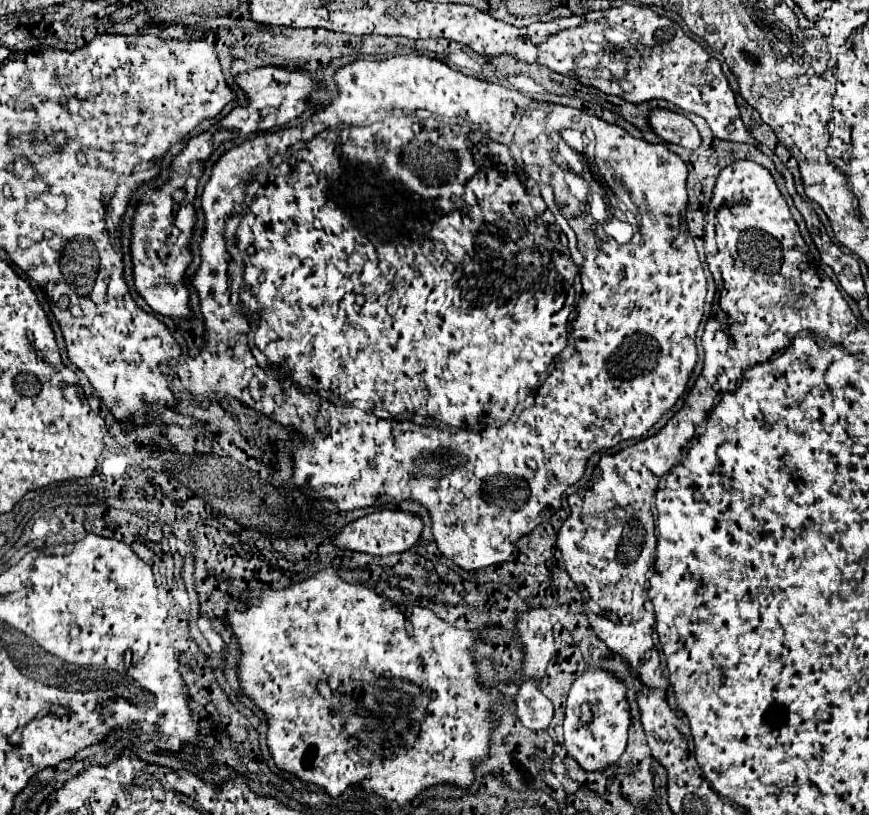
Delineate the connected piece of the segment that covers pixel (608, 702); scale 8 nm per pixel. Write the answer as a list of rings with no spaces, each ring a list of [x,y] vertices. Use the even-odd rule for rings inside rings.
[[[587,668],[583,676],[579,676],[569,690],[565,722],[565,748],[579,762],[579,766],[587,772],[603,772],[609,764],[615,764],[625,752],[627,744],[627,728],[629,728],[629,706],[625,700],[625,684],[611,676],[601,668]],[[581,704],[595,704],[591,708],[591,720],[587,724],[581,722]]]

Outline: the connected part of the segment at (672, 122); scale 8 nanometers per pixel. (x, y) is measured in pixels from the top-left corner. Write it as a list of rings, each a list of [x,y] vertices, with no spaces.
[[[657,108],[649,114],[649,124],[655,134],[669,144],[679,144],[683,148],[697,148],[701,144],[695,124],[677,112]]]

